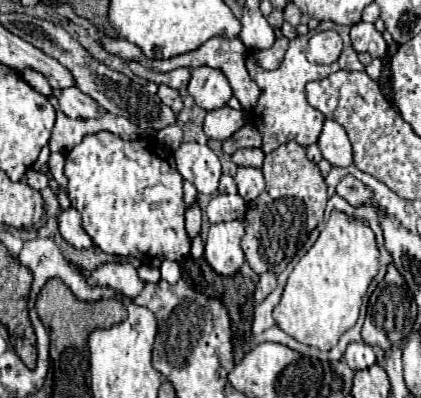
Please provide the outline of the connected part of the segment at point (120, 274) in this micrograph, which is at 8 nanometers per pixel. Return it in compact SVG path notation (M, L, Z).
M105 263L97 271L89 273L87 279L91 285L107 285L121 291L129 299L135 299L145 285L131 263Z

